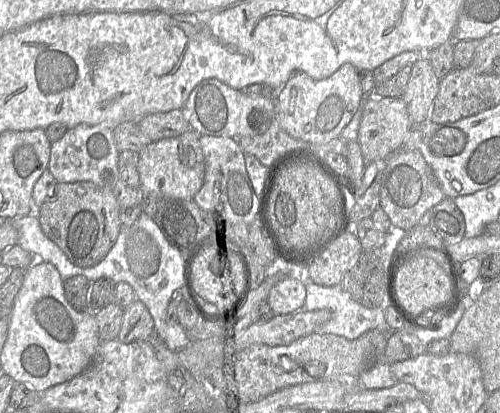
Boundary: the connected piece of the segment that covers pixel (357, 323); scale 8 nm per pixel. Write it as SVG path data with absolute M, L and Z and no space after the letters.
M307 281L306 299L303 308L308 311L320 309L329 309L331 311L330 320L315 330L316 333L335 334L348 340L355 340L370 330L393 332L386 322L384 307L367 308L361 305L342 288L340 283L333 286L322 286L312 281Z

